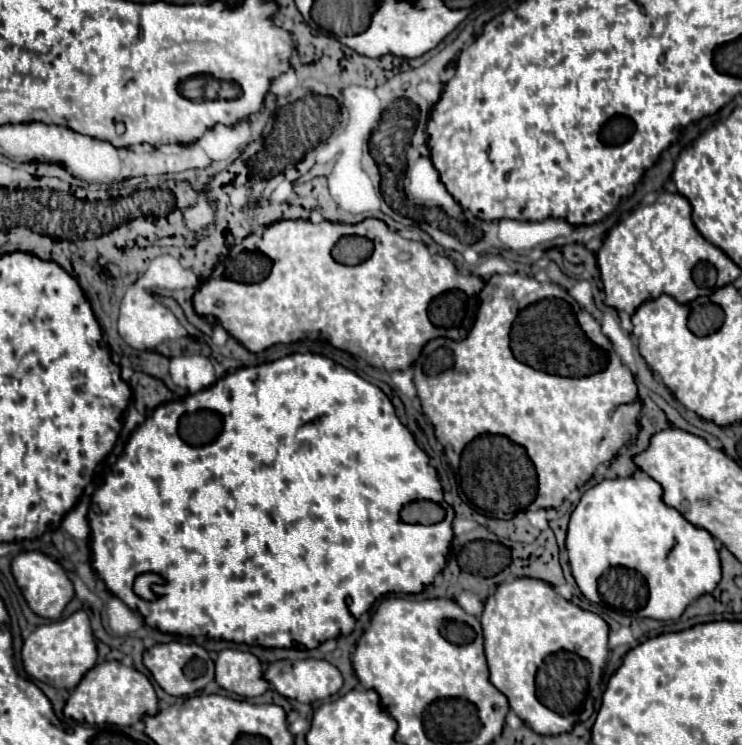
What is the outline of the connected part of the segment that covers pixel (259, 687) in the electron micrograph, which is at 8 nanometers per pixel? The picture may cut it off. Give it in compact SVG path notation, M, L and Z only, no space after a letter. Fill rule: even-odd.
M222 650L216 660L216 682L238 696L254 698L268 690L268 682L262 678L260 660L242 650Z

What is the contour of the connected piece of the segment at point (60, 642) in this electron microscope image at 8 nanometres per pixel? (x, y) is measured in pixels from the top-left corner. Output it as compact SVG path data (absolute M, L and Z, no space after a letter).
M82 610L74 612L66 620L56 620L56 622L38 626L24 640L24 646L22 646L22 662L28 676L44 684L50 684L54 688L66 688L66 690L72 690L80 682L80 678L96 664L96 658L98 654L96 654L96 642L90 630L90 620L88 620L88 614Z

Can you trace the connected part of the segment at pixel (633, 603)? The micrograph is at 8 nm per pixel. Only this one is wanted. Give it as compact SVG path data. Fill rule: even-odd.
M614 478L602 480L592 486L580 498L574 508L568 534L566 534L568 562L572 576L580 592L594 604L612 600L612 608L620 614L654 618L654 620L678 620L686 606L702 594L708 594L720 582L720 556L714 538L704 528L696 528L682 518L682 514L662 502L662 486L650 478ZM610 570L610 590L600 590L600 578Z

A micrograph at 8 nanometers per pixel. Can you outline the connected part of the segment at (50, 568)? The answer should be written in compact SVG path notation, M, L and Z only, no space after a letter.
M20 552L14 560L12 560L12 574L14 580L18 584L18 588L22 590L22 596L26 598L30 610L42 618L58 618L62 614L62 610L66 608L66 604L70 602L70 598L74 596L74 588L64 572L64 568L52 560L50 556L46 556L44 552Z

